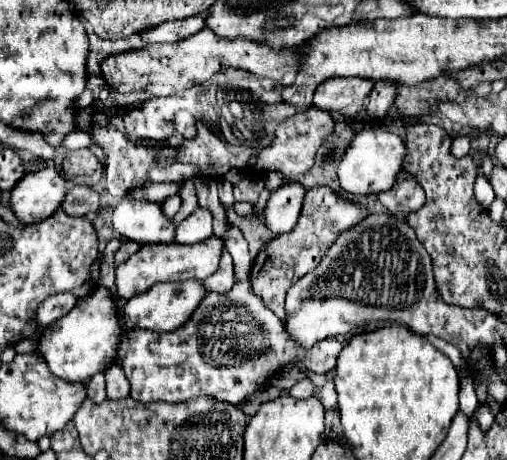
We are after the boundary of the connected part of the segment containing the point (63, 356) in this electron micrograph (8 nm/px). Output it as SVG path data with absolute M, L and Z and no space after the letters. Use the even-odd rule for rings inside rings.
M99 286L87 298L81 298L71 314L45 328L45 334L39 342L39 352L45 356L45 362L55 376L69 382L85 382L93 374L105 372L107 366L115 362L121 332L123 330L119 326L117 306L113 302L111 290Z

